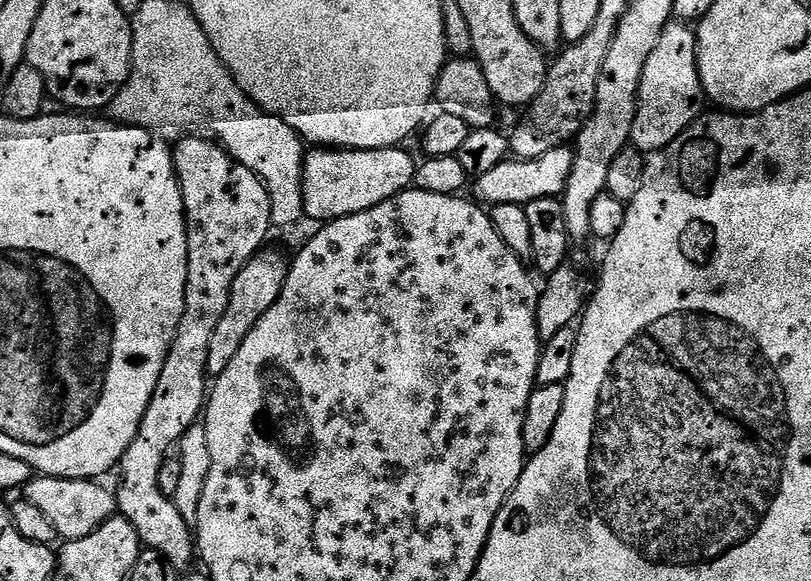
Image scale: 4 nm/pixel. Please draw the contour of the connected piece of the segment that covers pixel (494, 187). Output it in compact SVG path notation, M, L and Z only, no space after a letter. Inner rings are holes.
M571 147L555 148L533 160L509 158L503 160L494 170L475 177L475 199L481 205L493 204L529 204L538 202L538 198L560 198L566 190L566 182L570 182L570 174L574 170L574 155Z

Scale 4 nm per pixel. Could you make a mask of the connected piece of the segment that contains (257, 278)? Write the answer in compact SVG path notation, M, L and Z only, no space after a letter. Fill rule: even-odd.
M261 250L256 253L246 266L234 278L234 286L230 290L230 306L226 306L226 314L222 314L222 322L218 322L218 327L214 329L214 334L210 334L210 354L206 358L209 377L215 378L230 366L234 359L234 354L238 354L238 349L242 347L242 342L246 342L246 334L258 326L258 318L278 302L278 294L282 294L282 286L288 277L289 261L283 260L276 252Z

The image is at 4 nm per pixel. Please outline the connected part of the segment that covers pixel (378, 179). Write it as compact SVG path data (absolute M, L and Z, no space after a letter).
M320 146L309 151L304 158L302 174L305 217L309 221L320 220L316 222L337 220L362 210L370 210L398 193L408 191L416 179L418 160L406 149L404 146L374 150Z

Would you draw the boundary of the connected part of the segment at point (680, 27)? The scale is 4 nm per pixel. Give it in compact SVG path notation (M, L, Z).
M669 22L662 30L658 46L642 70L642 82L636 95L636 117L632 127L631 147L639 152L660 152L678 134L682 134L701 115L700 103L705 103L704 87L696 65L696 33L684 24Z

